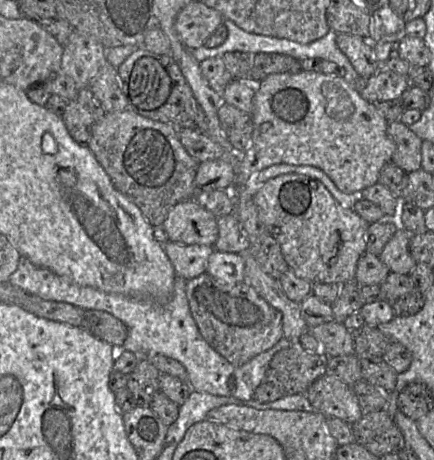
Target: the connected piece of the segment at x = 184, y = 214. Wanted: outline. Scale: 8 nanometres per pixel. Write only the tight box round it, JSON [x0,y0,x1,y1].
[160,199,219,247]

